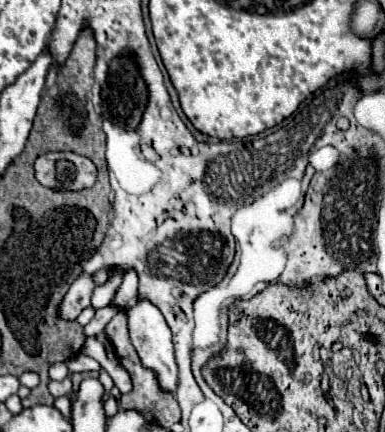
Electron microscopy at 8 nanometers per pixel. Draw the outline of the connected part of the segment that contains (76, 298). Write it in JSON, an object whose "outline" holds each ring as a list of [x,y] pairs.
{"outline":[[[83,275],[77,281],[73,281],[73,285],[69,287],[69,291],[61,301],[61,319],[65,321],[77,319],[77,315],[91,305],[93,289],[95,289],[95,283],[91,275]]]}

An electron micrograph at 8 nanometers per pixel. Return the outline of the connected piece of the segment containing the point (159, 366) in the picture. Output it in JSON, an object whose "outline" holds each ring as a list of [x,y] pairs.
{"outline":[[[143,299],[135,301],[133,307],[123,305],[123,309],[127,309],[127,313],[129,313],[129,333],[131,333],[131,341],[133,341],[137,355],[139,355],[141,365],[155,373],[161,391],[175,393],[177,383],[179,383],[177,381],[177,363],[175,363],[175,355],[173,355],[171,329],[165,323],[165,317],[161,315],[161,311],[155,305],[151,305],[149,301],[143,301]]]}

